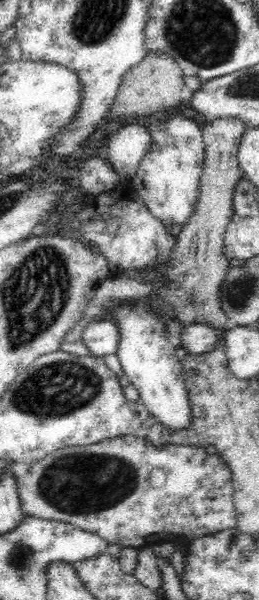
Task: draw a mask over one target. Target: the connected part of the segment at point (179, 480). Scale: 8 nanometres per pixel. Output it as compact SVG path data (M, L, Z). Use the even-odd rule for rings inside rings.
M136 435L118 436L112 439L102 440L98 444L89 444L82 447L64 447L46 455L42 460L34 462L29 471L23 476L16 477L18 483L18 496L22 503L22 511L26 515L32 515L46 521L60 521L73 524L86 532L92 532L101 536L108 544L120 544L121 547L151 547L155 543L173 542L187 543L192 539L214 534L237 526L237 512L233 505L233 484L231 483L231 472L227 464L216 452L210 452L206 447L184 446L178 444L166 444L166 446L154 446L143 438ZM152 470L163 470L166 474L165 482L160 487L148 485L148 474Z

